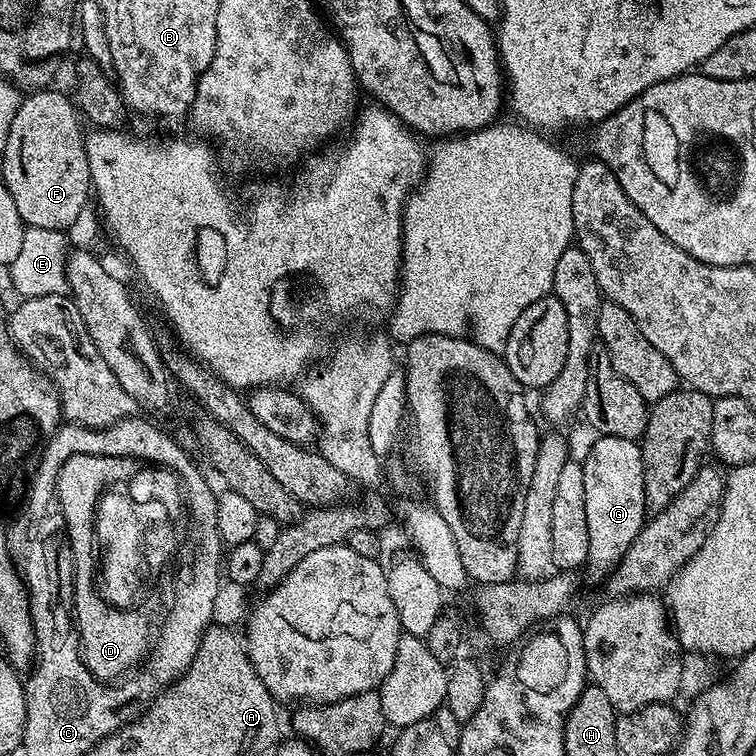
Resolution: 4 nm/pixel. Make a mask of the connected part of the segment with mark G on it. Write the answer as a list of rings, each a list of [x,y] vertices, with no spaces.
[[[600,436],[592,444],[592,449],[582,456],[586,481],[586,530],[590,530],[590,550],[587,571],[607,577],[616,563],[630,550],[634,538],[646,523],[646,486],[642,450],[635,440]]]

